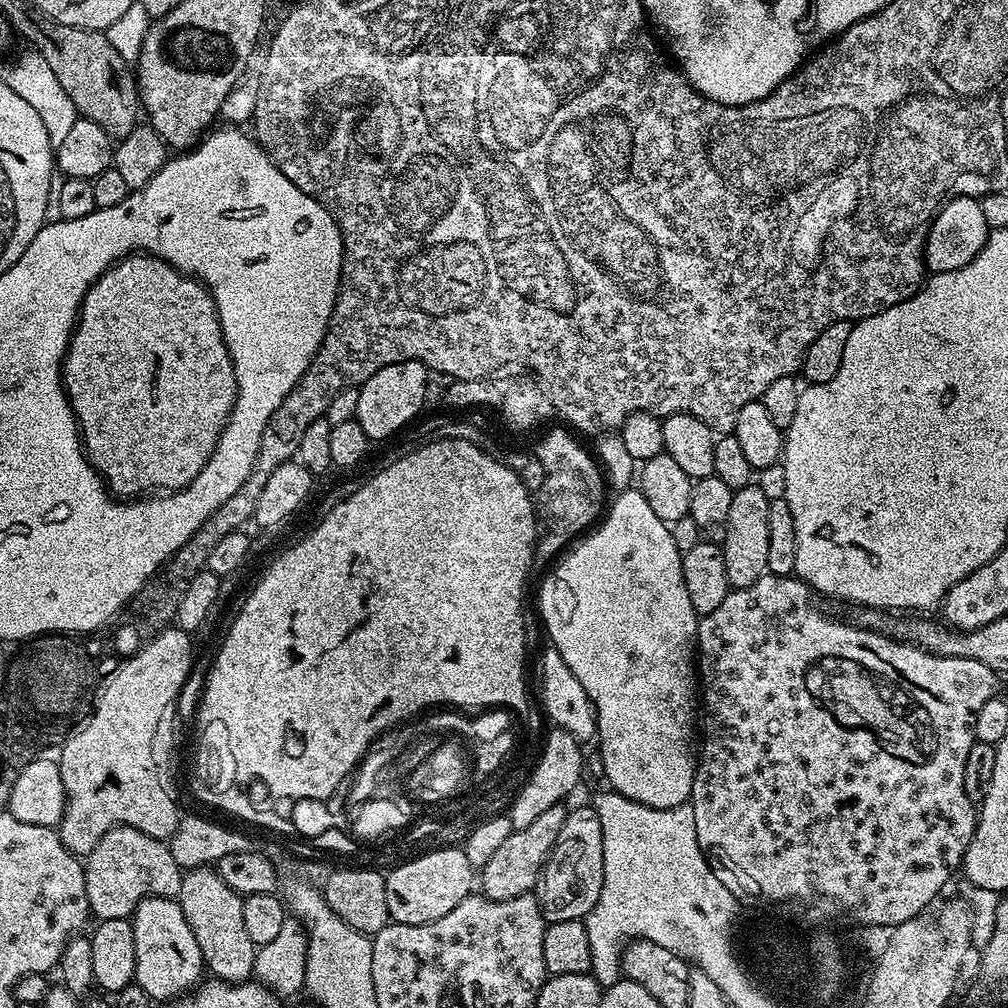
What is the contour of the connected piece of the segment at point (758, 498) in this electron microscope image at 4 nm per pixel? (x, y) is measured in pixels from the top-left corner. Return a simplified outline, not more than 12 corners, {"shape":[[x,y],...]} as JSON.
{"shape":[[755,483],[733,491],[722,525],[726,578],[768,572],[770,506]]}

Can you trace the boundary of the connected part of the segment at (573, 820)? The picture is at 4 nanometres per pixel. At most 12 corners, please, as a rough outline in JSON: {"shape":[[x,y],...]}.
{"shape":[[572,808],[536,901],[548,924],[583,920],[602,894],[602,822]]}

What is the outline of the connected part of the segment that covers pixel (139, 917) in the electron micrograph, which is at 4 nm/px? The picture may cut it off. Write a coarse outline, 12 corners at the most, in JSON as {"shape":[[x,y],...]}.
{"shape":[[148,896],[130,919],[134,983],[175,1000],[206,972],[179,899]]}

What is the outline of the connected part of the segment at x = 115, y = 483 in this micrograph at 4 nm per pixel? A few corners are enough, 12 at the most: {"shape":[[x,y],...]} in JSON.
{"shape":[[88,288],[62,383],[109,493],[185,488],[236,401],[212,293]]}

